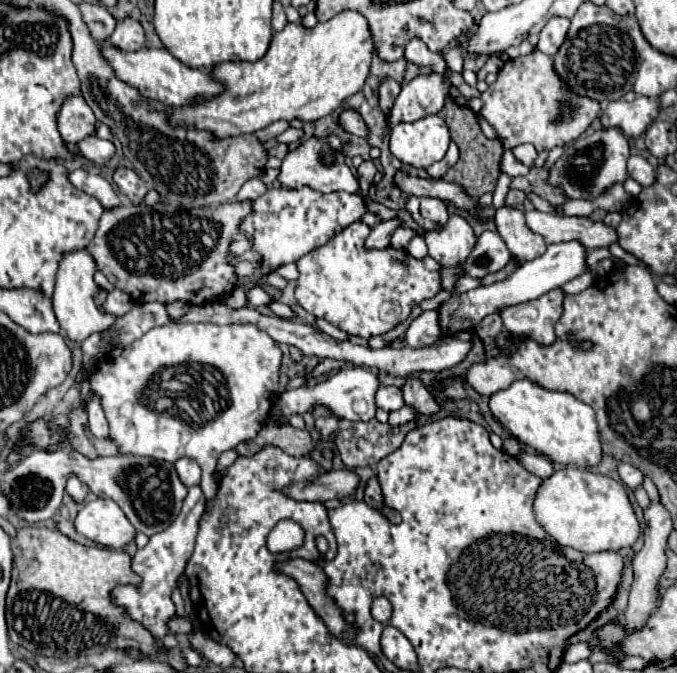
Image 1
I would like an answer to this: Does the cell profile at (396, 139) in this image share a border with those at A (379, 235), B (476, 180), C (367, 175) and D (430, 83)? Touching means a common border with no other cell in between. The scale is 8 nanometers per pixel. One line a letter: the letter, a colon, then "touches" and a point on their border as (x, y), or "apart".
A: apart
B: touches (446, 126)
C: apart
D: touches (415, 120)

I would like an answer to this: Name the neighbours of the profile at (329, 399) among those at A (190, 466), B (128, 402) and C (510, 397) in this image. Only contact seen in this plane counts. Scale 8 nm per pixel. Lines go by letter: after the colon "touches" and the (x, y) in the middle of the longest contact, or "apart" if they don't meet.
A: apart
B: touches (272, 406)
C: apart

